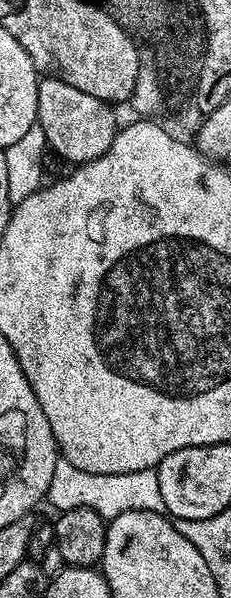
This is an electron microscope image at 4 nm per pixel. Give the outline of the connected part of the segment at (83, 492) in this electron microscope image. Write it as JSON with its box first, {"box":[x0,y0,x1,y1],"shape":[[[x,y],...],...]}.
{"box":[45,457,157,521],"shape":[[[60,457],[53,469],[53,481],[49,481],[45,499],[48,504],[51,502],[56,507],[56,512],[62,513],[74,507],[88,507],[96,511],[101,518],[110,521],[126,511],[150,508],[157,499],[152,487],[156,481],[157,470],[155,469],[137,473],[113,473],[112,475],[85,473],[85,469],[77,469],[77,465]]]}

